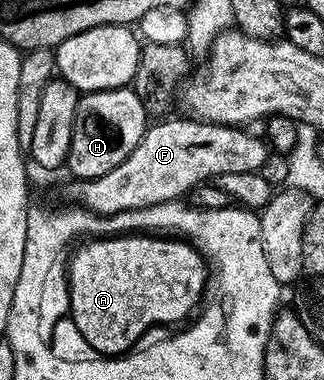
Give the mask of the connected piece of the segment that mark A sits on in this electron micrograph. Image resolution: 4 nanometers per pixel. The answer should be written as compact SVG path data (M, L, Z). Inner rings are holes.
M110 235L86 240L82 245L85 246L77 254L74 252L68 262L68 316L73 318L75 327L79 327L79 335L93 342L108 358L130 352L148 329L177 327L188 322L202 304L206 263L188 240L170 239L165 235Z

